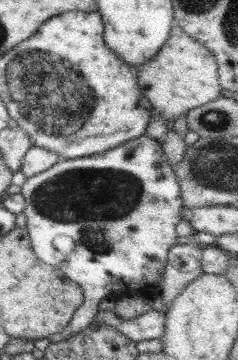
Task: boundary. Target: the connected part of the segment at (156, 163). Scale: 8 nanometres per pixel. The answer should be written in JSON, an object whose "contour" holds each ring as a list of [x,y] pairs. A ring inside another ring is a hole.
{"contour":[[[149,135],[126,140],[123,144],[105,152],[76,159],[62,159],[46,172],[27,179],[21,186],[25,198],[26,229],[30,243],[45,264],[59,268],[67,278],[82,288],[84,303],[77,309],[71,322],[57,334],[50,336],[51,342],[62,343],[72,335],[85,330],[93,323],[101,300],[121,300],[123,296],[135,296],[139,292],[161,294],[164,270],[167,266],[169,249],[177,242],[175,226],[182,219],[184,204],[181,186],[160,140]],[[93,226],[104,228],[110,247],[102,250],[89,239],[88,231]]]}

